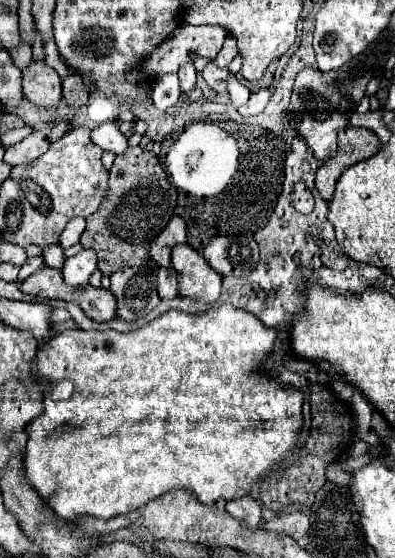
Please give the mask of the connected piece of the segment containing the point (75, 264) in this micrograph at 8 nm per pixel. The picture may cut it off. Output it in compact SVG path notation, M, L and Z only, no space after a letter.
M83 249L79 251L75 257L65 259L63 265L63 279L67 285L87 285L89 283L89 275L97 269L97 257L93 249Z

